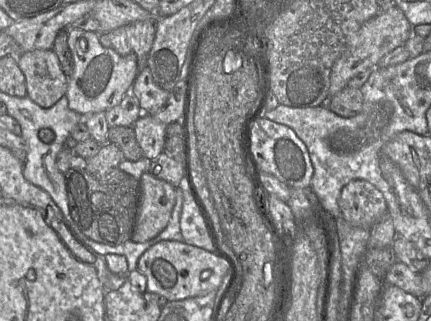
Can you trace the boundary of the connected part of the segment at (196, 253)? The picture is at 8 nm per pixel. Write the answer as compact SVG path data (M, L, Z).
M160 241L147 249L139 258L137 270L147 279L146 290L156 293L167 301L178 301L192 297L206 295L210 292L216 292L220 287L223 277L228 272L230 276L230 267L227 262L216 256L213 252L189 245L184 241Z

